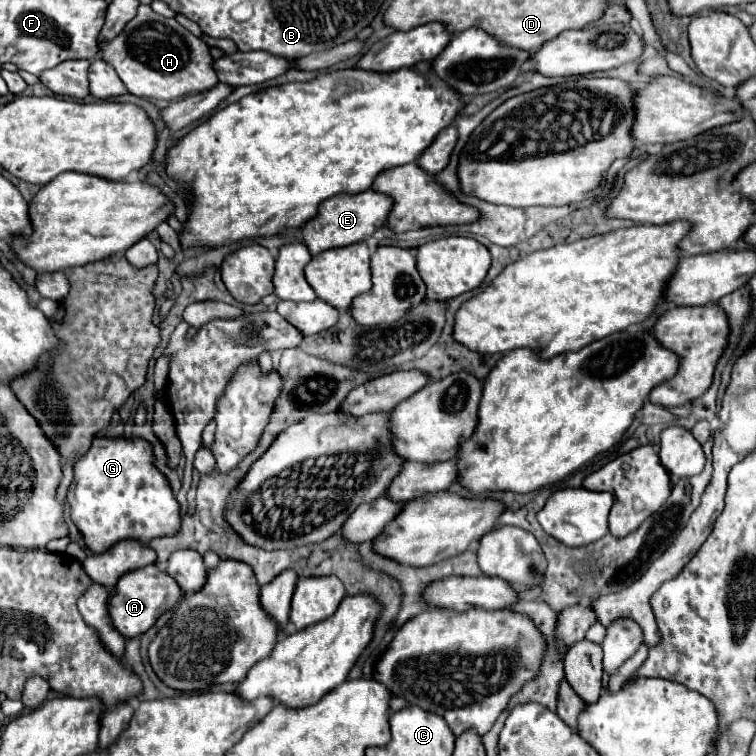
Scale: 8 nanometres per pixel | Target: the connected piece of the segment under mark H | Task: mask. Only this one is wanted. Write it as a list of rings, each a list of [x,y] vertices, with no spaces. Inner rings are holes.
[[[149,5],[139,7],[137,15],[129,21],[129,27],[113,41],[103,43],[99,51],[101,57],[115,67],[127,91],[139,97],[173,101],[207,91],[219,83],[207,45],[175,19],[161,17]]]

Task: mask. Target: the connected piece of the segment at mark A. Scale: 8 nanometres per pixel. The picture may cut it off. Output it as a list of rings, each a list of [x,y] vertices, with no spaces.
[[[147,565],[147,567],[125,573],[117,581],[117,585],[109,593],[107,611],[109,611],[115,631],[119,631],[125,639],[133,639],[133,637],[149,631],[167,609],[175,607],[179,597],[181,597],[179,585],[157,565]]]

